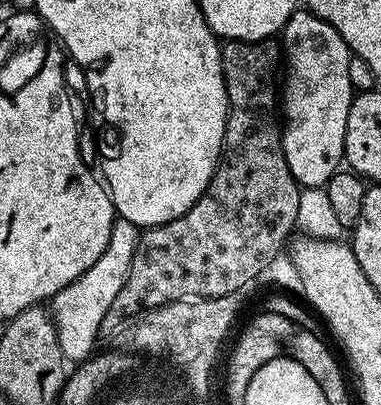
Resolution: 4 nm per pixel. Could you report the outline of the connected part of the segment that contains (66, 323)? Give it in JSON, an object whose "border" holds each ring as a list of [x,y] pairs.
{"border":[[[117,218],[111,229],[110,245],[105,253],[102,253],[86,273],[82,273],[81,277],[60,290],[50,301],[50,313],[55,321],[58,341],[67,362],[81,363],[95,352],[94,345],[99,340],[102,318],[125,284],[139,232],[140,229],[132,222]]]}

